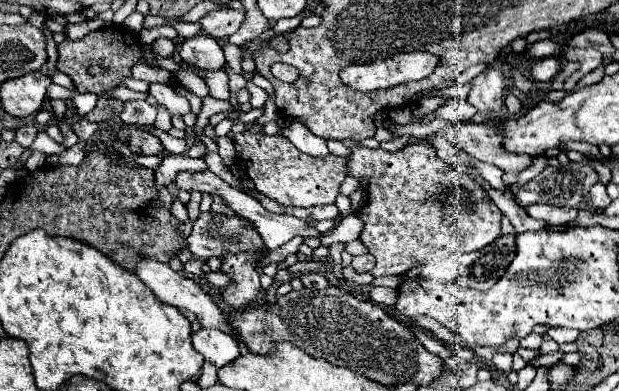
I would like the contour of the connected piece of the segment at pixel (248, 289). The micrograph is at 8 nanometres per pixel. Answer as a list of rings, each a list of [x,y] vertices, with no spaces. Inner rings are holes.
[[[253,252],[223,256],[223,272],[233,280],[233,284],[227,286],[221,294],[229,308],[239,310],[243,306],[249,306],[261,294],[263,288],[259,282],[255,262],[263,256],[265,252],[257,252],[257,256],[253,256]]]

